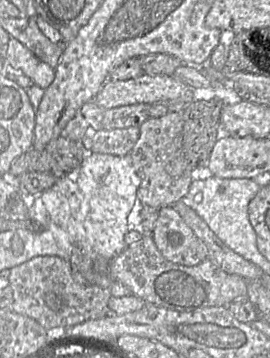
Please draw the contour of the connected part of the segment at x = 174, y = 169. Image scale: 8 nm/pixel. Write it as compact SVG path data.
M169 112L159 118L148 118L139 126L140 137L130 152L141 178L137 197L143 206L160 209L173 206L189 192L193 168L183 152L183 117L181 112Z

